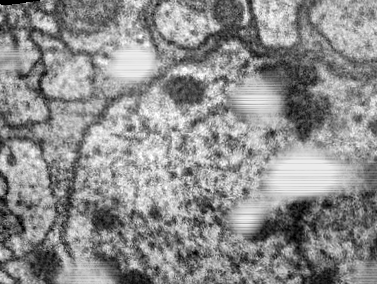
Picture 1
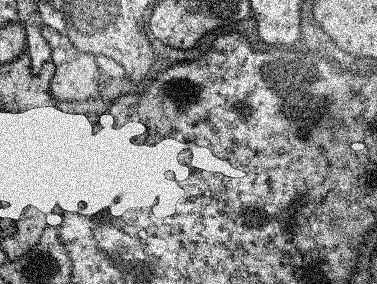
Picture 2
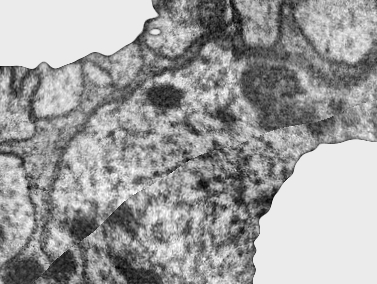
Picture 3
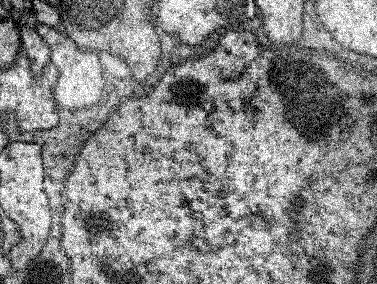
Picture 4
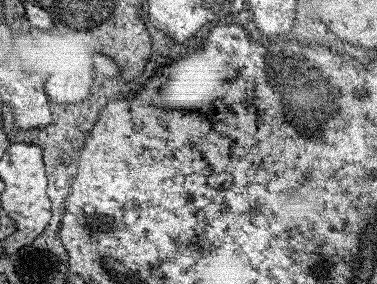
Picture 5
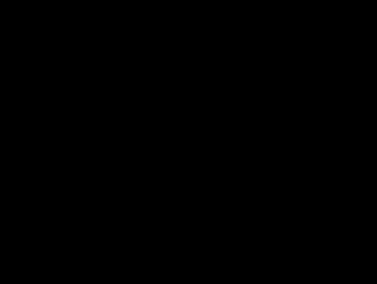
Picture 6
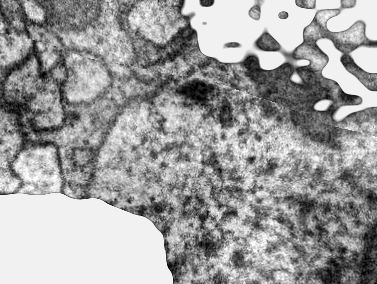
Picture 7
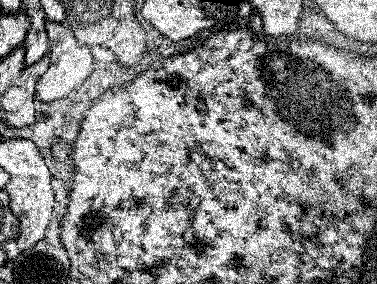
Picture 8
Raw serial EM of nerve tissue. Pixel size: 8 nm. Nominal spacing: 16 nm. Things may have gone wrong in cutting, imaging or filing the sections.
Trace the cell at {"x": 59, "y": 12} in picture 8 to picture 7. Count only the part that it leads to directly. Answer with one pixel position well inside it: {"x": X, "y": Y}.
{"x": 34, "y": 11}

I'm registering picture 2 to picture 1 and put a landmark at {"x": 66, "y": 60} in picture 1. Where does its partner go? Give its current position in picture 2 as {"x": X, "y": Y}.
{"x": 73, "y": 60}

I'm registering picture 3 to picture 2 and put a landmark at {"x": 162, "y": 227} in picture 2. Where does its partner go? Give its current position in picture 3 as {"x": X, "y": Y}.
{"x": 169, "y": 225}

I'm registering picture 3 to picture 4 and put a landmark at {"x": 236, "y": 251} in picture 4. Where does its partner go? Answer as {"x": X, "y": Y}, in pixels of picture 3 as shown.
{"x": 237, "y": 246}

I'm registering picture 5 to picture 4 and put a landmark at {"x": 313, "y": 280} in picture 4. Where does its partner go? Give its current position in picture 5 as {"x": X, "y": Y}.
{"x": 314, "y": 275}

